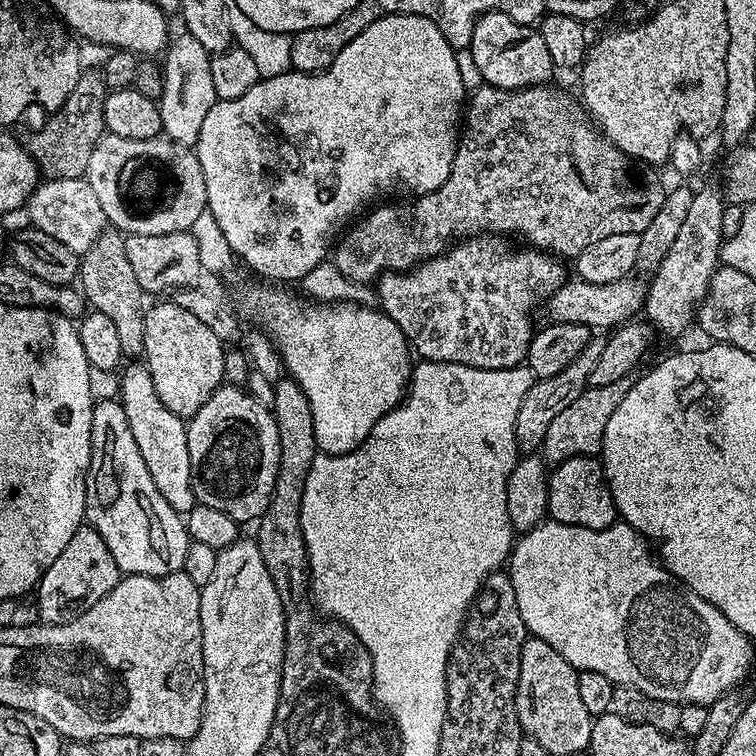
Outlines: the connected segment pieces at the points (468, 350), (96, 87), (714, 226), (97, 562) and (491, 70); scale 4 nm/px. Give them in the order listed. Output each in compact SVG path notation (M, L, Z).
M477 234L469 236L459 242L453 243L442 256L435 256L417 264L416 267L408 269L406 272L385 272L375 281L376 296L380 299L379 307L394 321L402 330L402 334L407 338L411 351L415 353L421 361L433 360L443 364L461 364L462 366L474 366L475 368L485 368L486 370L502 370L503 368L514 368L525 363L528 355L528 344L532 341L534 327L532 328L532 311L536 307L547 305L548 299L563 286L566 279L564 268L557 257L541 252L531 246L520 246L517 252L508 252L508 248L503 239L494 234Z
M81 71L70 98L66 98L66 102L62 102L62 106L49 115L52 117L33 134L32 141L27 141L26 147L29 154L36 161L37 169L47 179L74 178L79 180L87 173L90 154L94 154L94 146L106 135L104 126L105 95L106 87L101 73L99 71Z
M696 188L692 194L690 210L686 213L686 219L682 222L682 227L678 230L678 238L674 238L674 246L666 258L658 266L658 270L651 273L650 283L648 284L648 296L644 300L642 309L647 323L651 324L657 333L664 336L680 336L688 327L693 327L694 313L704 295L708 292L708 287L712 281L712 275L716 269L721 267L720 245L722 237L722 214L726 201L721 189L716 188Z
M94 526L80 527L62 554L58 554L58 558L54 558L52 565L42 574L40 583L34 589L39 619L45 624L65 624L68 620L78 618L78 614L90 610L98 598L106 598L121 575L111 548L102 542L102 534L98 534Z
M488 12L486 15L477 18L470 51L474 62L478 65L478 70L482 74L484 83L492 84L496 88L509 90L534 88L551 81L548 79L554 75L550 53L546 51L546 42L542 42L539 31L533 25L514 22L514 18L510 18L501 12Z

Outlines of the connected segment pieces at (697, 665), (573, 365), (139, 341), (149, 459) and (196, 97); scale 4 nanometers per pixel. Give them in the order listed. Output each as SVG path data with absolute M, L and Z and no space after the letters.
M551 518L545 519L543 524L535 524L513 543L512 554L506 561L506 571L514 586L514 598L518 598L518 614L522 614L522 622L527 626L529 633L535 639L550 642L550 646L554 646L554 650L558 650L558 654L562 654L562 658L566 658L566 662L570 662L572 668L580 672L603 674L604 677L610 678L613 686L617 684L634 686L634 690L642 690L642 694L650 694L650 698L658 698L662 702L674 702L681 706L685 704L707 706L713 704L719 696L739 689L741 687L739 684L747 678L748 671L752 668L753 641L742 635L734 626L734 622L730 622L730 618L722 614L722 610L706 602L706 598L698 598L698 594L694 594L676 577L671 576L668 569L654 559L649 541L623 522L617 522L602 530L590 530L582 526L563 524Z
M589 339L588 345L580 351L578 358L574 358L574 362L570 362L570 366L566 366L566 370L558 370L558 374L550 378L533 379L530 390L526 390L522 398L522 406L518 406L516 447L521 453L535 453L543 445L550 422L554 422L554 418L558 418L558 414L562 414L562 410L566 410L566 406L570 406L570 402L574 402L574 398L588 387L588 375L590 370L594 370L594 362L598 362L598 354L602 354L603 345L603 339Z
M106 230L96 239L94 246L90 246L90 250L86 250L80 256L78 284L85 301L95 311L106 314L114 321L124 357L140 358L144 355L146 314L150 307L150 294L142 290L130 261L126 259L124 237L125 233L119 230Z
M132 362L128 372L121 371L119 401L122 410L126 410L126 422L130 422L130 430L134 434L134 443L138 446L138 454L146 461L146 470L150 470L150 478L154 478L154 486L158 486L158 494L170 502L175 512L187 514L197 503L192 489L190 474L190 450L188 449L188 430L185 421L174 410L169 410L158 398L158 390L154 390L154 378L150 378L150 370L143 362Z
M185 32L178 34L169 41L164 52L161 97L158 103L165 137L176 144L192 148L201 134L207 113L217 101L214 78L211 77L212 54L199 45L193 35Z

